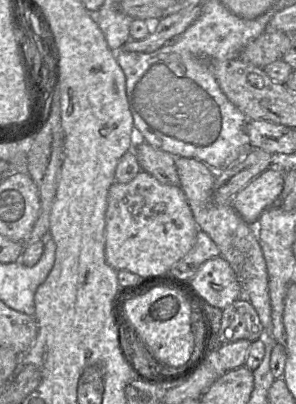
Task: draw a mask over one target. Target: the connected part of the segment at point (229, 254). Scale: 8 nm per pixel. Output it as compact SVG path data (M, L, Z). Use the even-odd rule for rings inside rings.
M175 156L174 162L180 178L180 187L185 194L199 230L207 233L217 245L220 255L229 263L242 286L242 296L245 296L255 308L264 331L272 334L268 273L253 225L245 222L231 204L216 205L213 202L216 171L194 158Z

